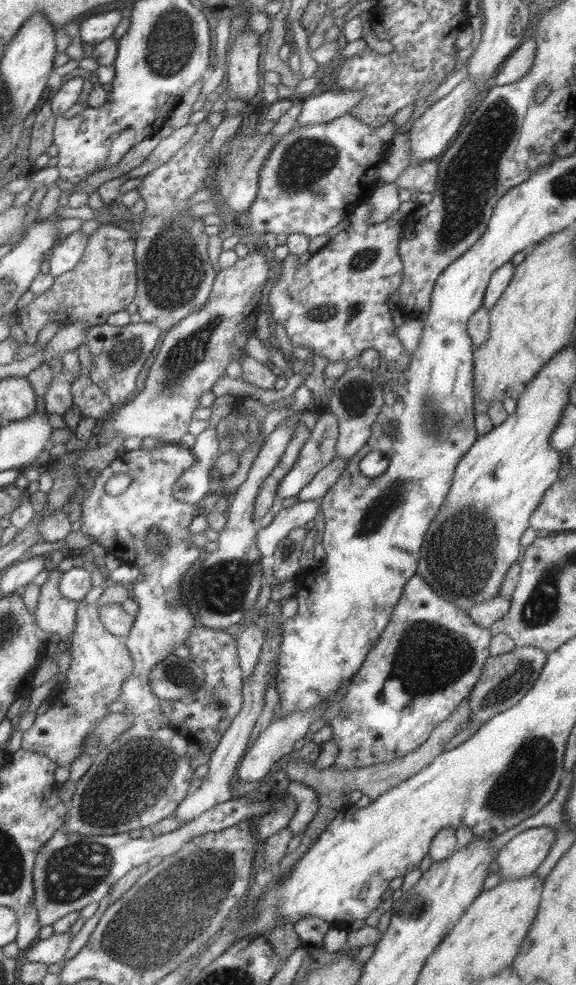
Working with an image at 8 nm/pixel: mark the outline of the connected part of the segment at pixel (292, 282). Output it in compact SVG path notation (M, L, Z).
M368 203L359 204L348 217L349 226L344 230L341 230L341 232L337 232L333 238L329 239L328 242L323 245L323 247L311 254L305 262L299 263L297 256L287 254L287 256L280 262L281 272L279 274L279 280L273 282L271 287L267 290L269 291L269 296L267 296L266 310L269 313L271 321L283 326L291 344L301 346L302 348L309 348L312 354L326 357L330 362L346 363L351 360L351 358L359 356L363 350L373 349L387 360L386 364L391 370L400 372L407 368L410 354L405 353L405 347L403 347L403 345L399 343L399 340L397 340L397 337L395 337L395 326L391 321L391 312L387 306L387 296L398 291L398 287L401 285L401 280L403 279L403 265L401 264L401 259L399 259L399 253L397 253L399 237L402 233L403 226L401 220L397 221L392 220L391 218L387 218L387 220L383 220L378 224L370 224L368 222L368 215L370 212L372 211L370 210L370 205Z

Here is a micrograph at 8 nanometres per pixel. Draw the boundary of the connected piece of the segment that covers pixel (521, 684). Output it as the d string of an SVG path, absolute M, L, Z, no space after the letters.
M523 646L516 647L511 652L505 652L505 654L499 654L499 656L489 656L483 664L483 670L479 674L479 678L473 689L469 690L469 722L463 724L459 728L461 730L469 730L474 724L481 726L487 719L491 718L497 712L503 712L510 706L513 706L527 690L533 687L533 684L537 681L537 676L545 664L545 653L541 650Z

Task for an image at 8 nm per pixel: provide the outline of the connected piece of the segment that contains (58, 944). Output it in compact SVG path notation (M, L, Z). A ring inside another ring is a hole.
M74 930L63 934L53 933L46 939L35 940L33 944L20 955L20 961L43 962L43 964L57 964L63 959Z

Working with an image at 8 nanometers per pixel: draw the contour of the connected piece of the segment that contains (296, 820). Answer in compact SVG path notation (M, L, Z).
M288 781L286 792L297 802L297 809L293 813L293 817L289 819L289 832L292 836L297 836L305 830L307 823L309 823L317 811L319 806L318 793L305 786L305 784L296 781Z

